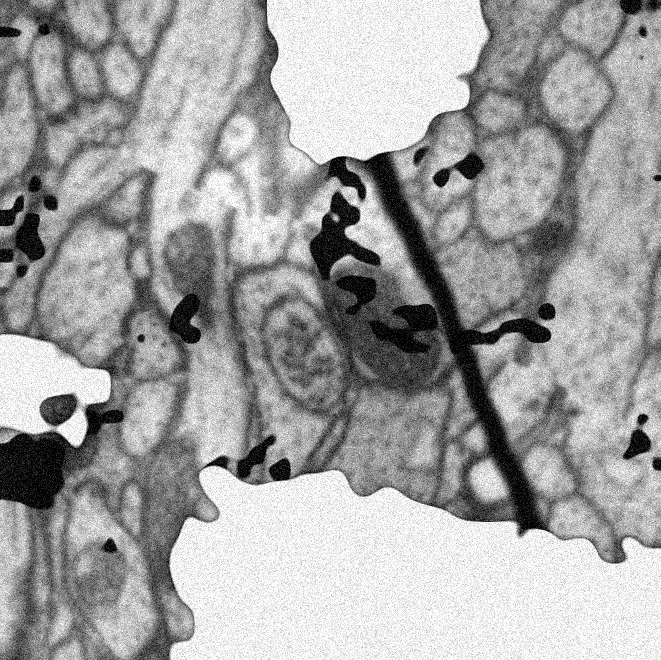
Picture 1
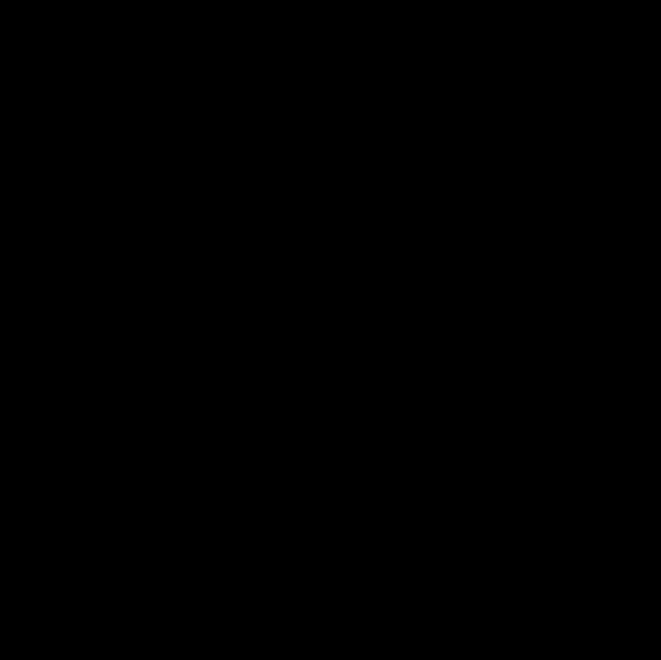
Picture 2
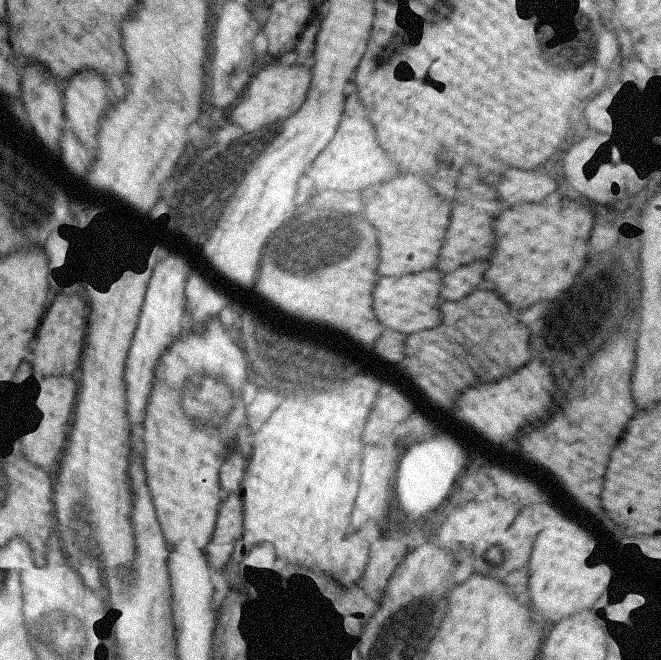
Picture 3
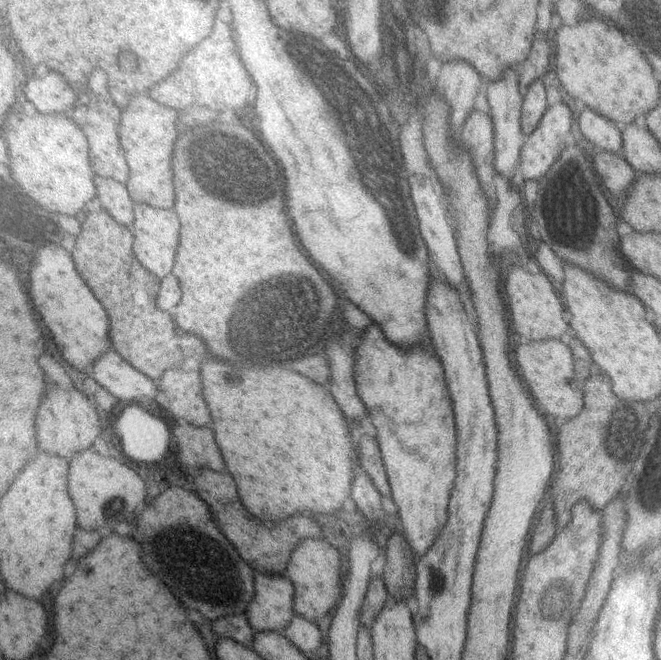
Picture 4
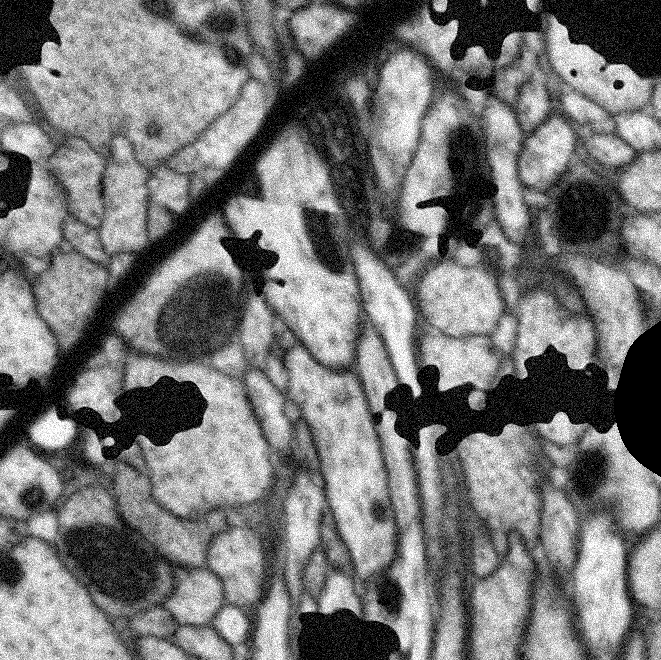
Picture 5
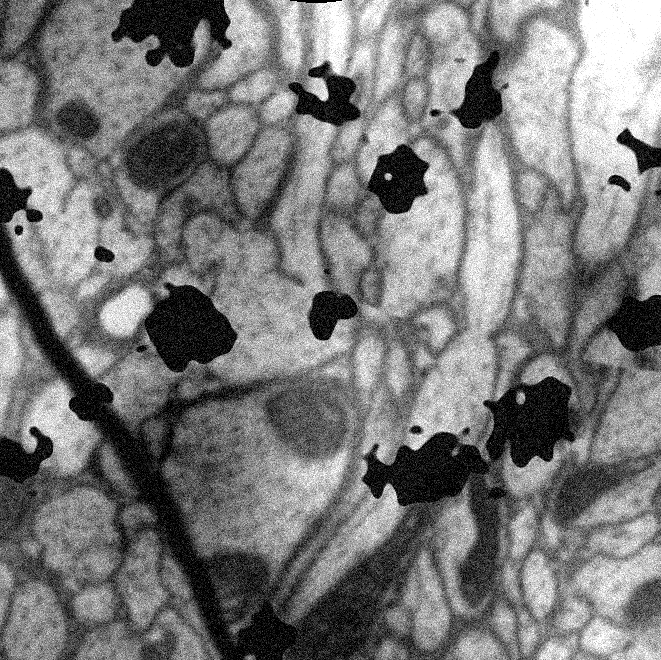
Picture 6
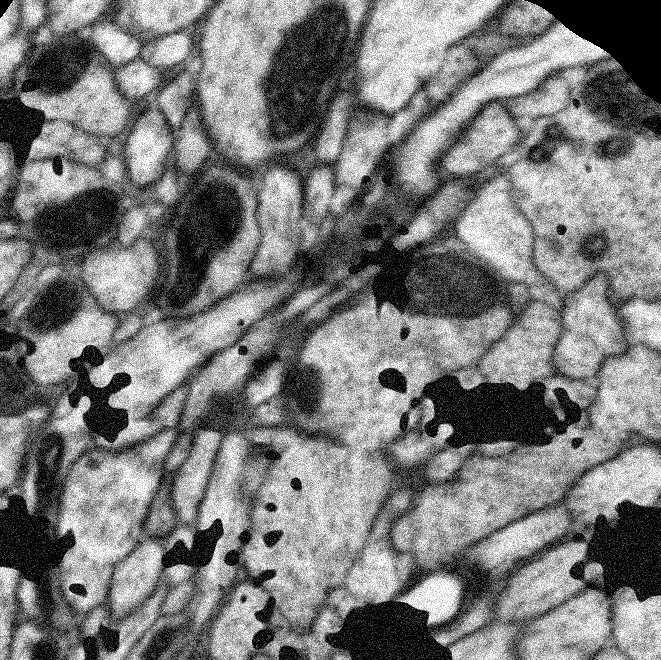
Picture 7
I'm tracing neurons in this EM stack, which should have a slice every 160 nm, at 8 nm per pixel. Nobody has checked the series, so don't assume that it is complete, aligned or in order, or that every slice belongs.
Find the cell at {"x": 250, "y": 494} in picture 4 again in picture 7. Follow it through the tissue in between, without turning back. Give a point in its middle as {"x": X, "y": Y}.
{"x": 313, "y": 514}

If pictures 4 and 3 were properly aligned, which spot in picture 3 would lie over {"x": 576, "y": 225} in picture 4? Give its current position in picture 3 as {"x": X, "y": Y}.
{"x": 16, "y": 224}

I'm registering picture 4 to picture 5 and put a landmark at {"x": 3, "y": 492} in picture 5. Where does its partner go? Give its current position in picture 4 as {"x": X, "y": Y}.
{"x": 83, "y": 494}

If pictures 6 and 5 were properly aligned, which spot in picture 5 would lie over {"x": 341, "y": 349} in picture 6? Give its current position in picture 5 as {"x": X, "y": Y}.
{"x": 222, "y": 377}

